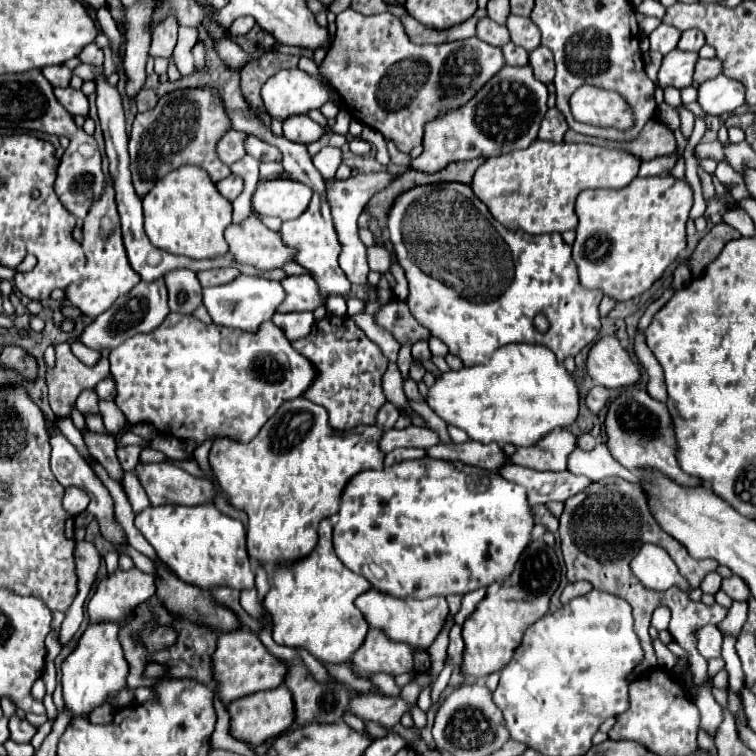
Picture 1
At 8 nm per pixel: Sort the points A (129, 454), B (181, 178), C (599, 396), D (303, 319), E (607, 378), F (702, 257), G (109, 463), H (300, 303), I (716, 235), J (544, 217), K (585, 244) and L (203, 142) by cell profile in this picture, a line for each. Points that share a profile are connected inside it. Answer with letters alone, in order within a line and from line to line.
A
B
C
D
E
F I
G
H
J
K
L

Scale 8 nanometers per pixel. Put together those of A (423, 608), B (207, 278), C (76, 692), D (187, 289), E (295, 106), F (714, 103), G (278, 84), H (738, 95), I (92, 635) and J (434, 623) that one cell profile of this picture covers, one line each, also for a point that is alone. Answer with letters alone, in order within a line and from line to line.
A J
B
C I
D
E G
F H

